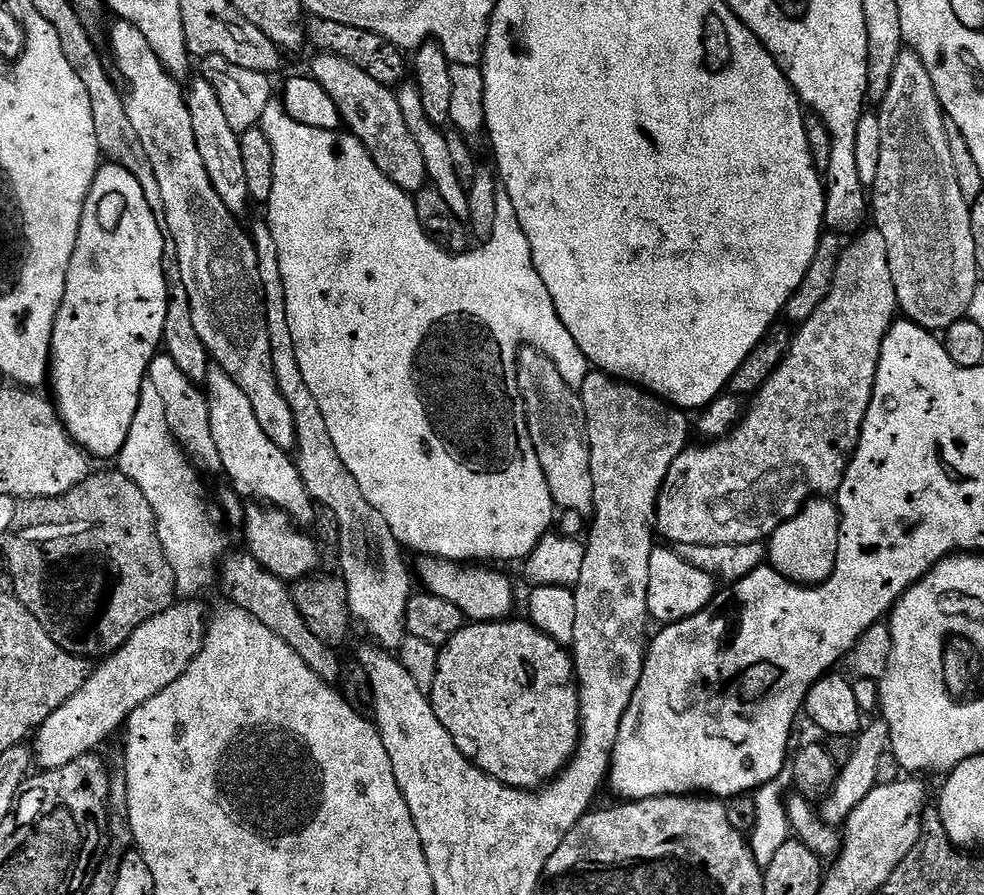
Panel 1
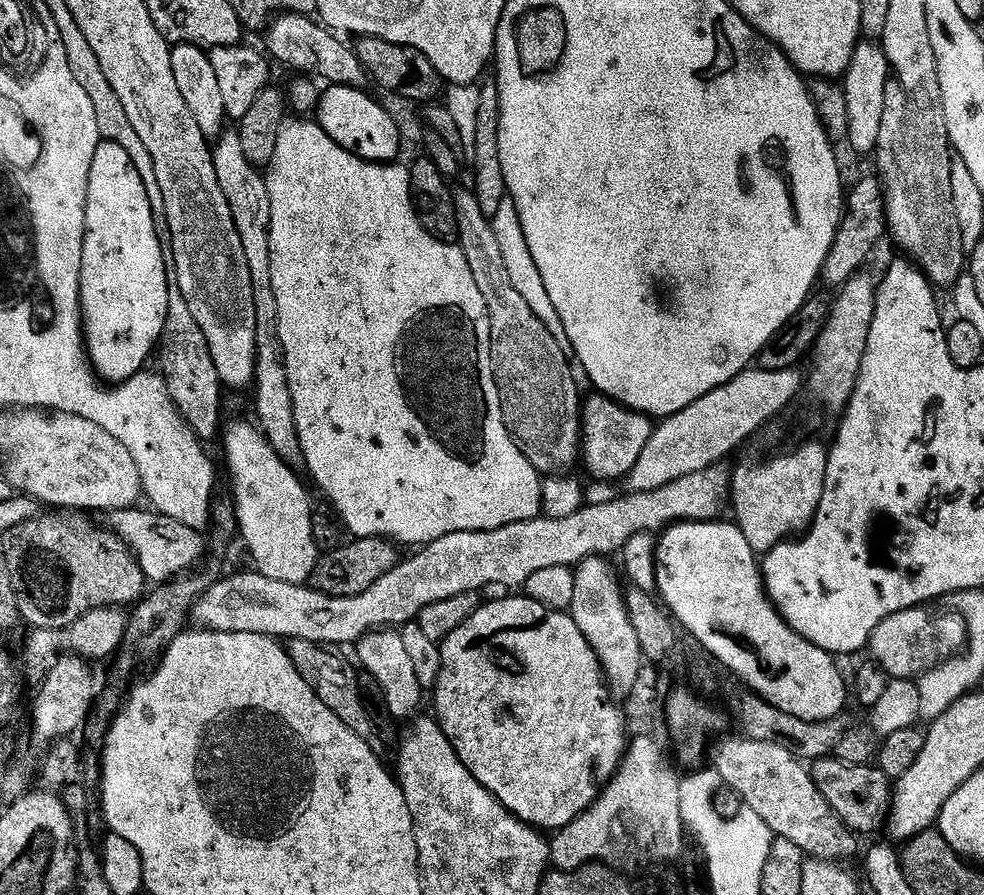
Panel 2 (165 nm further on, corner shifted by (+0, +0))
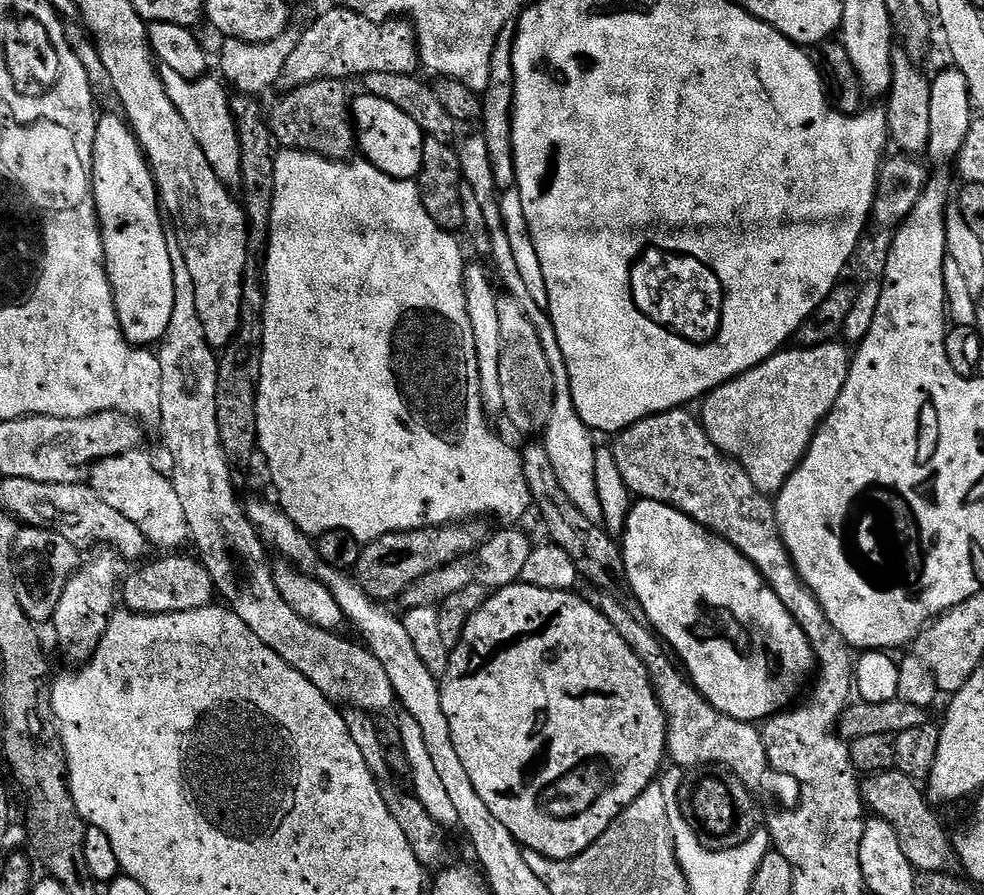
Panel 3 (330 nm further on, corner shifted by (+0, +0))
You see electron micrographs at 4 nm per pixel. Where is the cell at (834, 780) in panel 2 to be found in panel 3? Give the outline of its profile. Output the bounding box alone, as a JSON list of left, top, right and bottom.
[860,770,960,873]

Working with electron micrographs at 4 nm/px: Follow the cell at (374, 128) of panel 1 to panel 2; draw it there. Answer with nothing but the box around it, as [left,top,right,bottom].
[266,12,366,88]

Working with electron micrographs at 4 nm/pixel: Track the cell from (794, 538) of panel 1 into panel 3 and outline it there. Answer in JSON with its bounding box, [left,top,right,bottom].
[698,342,852,492]

